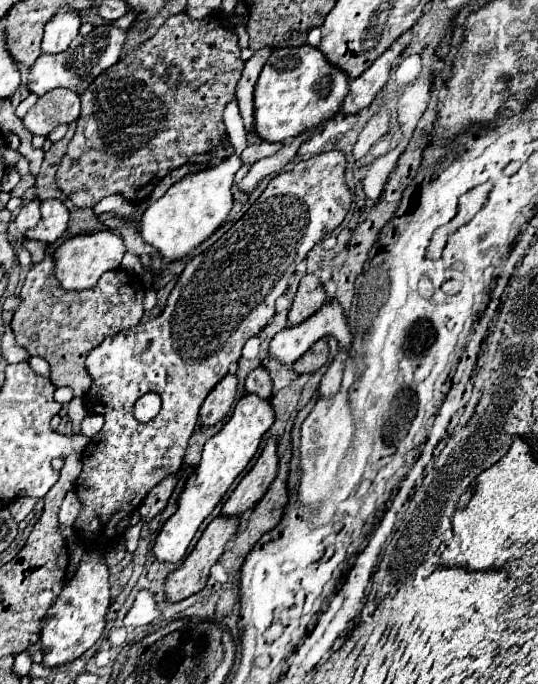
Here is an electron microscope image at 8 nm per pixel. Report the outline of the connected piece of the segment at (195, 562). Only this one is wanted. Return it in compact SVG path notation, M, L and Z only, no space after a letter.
M216 517L208 527L206 527L206 531L202 533L202 537L200 537L200 541L196 543L196 547L194 547L194 551L182 561L182 565L178 567L178 569L174 569L168 577L166 577L166 581L164 581L164 593L166 593L166 599L170 601L170 603L176 603L176 601L182 601L182 599L186 599L186 597L190 597L190 595L194 595L194 593L198 593L198 591L202 591L204 587L206 587L206 581L208 581L208 575L210 575L210 569L212 569L212 565L220 559L220 555L224 553L224 545L236 535L236 531L238 531L238 519L226 519L226 517Z

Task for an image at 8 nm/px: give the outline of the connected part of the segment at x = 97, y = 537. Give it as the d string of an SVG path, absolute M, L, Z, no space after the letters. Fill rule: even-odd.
M328 151L296 163L292 171L276 175L260 199L250 205L246 215L236 221L220 241L186 263L160 317L114 337L106 337L90 351L86 357L86 371L92 379L92 387L84 395L84 407L90 415L102 415L104 427L82 451L82 473L74 487L82 503L74 529L84 547L108 549L118 543L124 535L118 531L120 521L140 507L156 483L180 471L188 439L196 431L198 411L206 395L224 379L230 365L240 359L244 343L270 323L276 299L286 291L296 265L306 259L308 251L320 243L326 233L332 233L344 221L352 203L344 181L344 169L344 153ZM146 393L158 393L162 397L162 409L152 421L140 423L134 417L134 405Z

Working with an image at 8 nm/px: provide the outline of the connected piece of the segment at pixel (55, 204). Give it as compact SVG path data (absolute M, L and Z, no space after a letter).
M46 199L42 201L42 219L36 227L28 229L24 233L26 239L40 241L44 245L52 245L62 237L62 233L68 227L68 209L58 199Z

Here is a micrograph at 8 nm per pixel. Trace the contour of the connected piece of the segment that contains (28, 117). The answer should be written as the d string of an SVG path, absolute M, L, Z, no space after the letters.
M66 89L50 91L30 107L24 115L24 127L32 135L48 135L56 125L72 123L80 115L80 97Z

